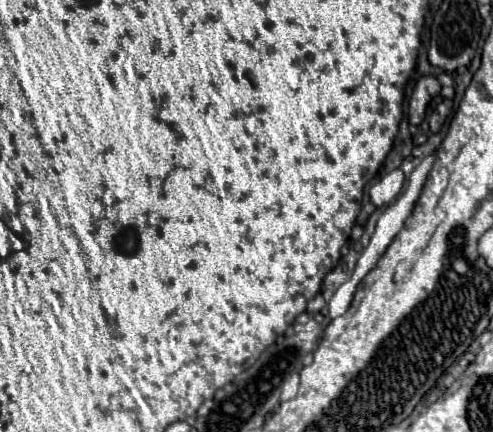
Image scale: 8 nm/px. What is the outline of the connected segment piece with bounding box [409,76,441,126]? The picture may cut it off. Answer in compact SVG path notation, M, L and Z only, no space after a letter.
M423 76L419 78L411 98L409 98L409 122L419 126L425 118L425 110L431 98L435 98L441 90L441 84L433 76Z

